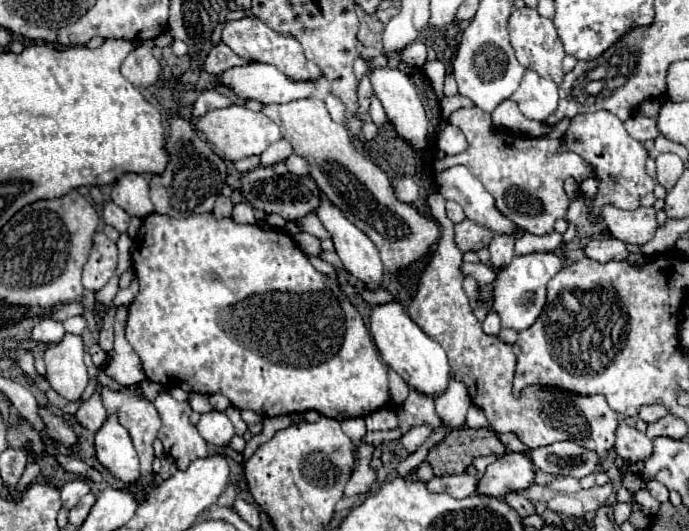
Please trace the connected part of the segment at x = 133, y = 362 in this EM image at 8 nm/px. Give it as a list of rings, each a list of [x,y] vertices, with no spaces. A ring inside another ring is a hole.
[[[124,305],[118,307],[116,323],[114,323],[114,331],[118,331],[118,337],[114,341],[112,353],[108,355],[104,371],[106,371],[106,375],[114,375],[114,379],[118,383],[142,383],[146,379],[142,361],[124,337],[126,317],[128,317],[128,307],[124,307]]]

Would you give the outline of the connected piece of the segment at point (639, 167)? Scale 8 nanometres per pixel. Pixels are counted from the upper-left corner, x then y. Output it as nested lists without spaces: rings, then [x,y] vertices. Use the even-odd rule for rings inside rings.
[[[610,111],[576,115],[568,131],[564,133],[562,143],[566,145],[566,149],[574,149],[582,157],[586,157],[586,161],[590,161],[596,169],[596,179],[600,183],[600,191],[594,199],[596,215],[600,213],[600,207],[606,203],[612,203],[620,209],[636,209],[640,205],[640,197],[652,193],[656,187],[656,181],[644,169],[644,161],[648,157],[644,145],[634,141],[626,133],[624,123]]]

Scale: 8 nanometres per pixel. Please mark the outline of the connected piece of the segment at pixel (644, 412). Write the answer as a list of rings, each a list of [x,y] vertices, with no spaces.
[[[654,403],[654,405],[646,405],[646,407],[642,407],[640,413],[638,413],[638,417],[644,419],[646,423],[654,423],[654,421],[658,421],[660,417],[664,417],[666,413],[668,413],[668,411],[666,411],[664,405]]]

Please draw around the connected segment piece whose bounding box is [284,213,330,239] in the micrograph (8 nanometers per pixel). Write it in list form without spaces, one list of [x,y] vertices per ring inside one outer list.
[[[308,213],[308,215],[304,215],[302,219],[296,219],[296,221],[286,221],[286,225],[284,225],[284,233],[288,233],[290,237],[294,237],[296,233],[302,233],[302,231],[306,231],[306,233],[318,237],[318,239],[330,237],[330,233],[326,233],[326,229],[322,229],[322,223],[312,213]]]

